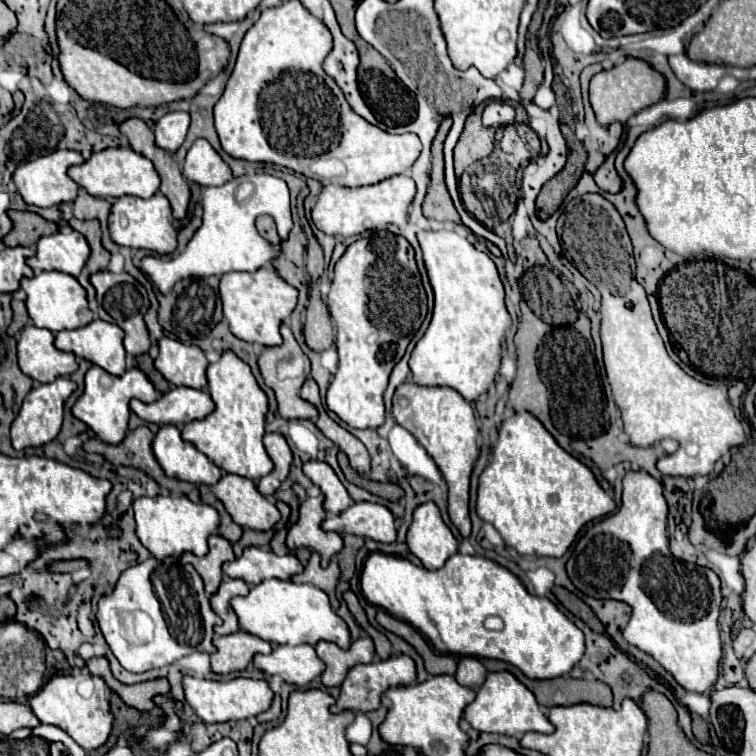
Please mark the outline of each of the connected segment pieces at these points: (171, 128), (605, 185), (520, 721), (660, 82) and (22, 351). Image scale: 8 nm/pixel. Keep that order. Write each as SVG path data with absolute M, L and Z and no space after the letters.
M172 111L166 113L154 127L154 135L156 135L156 145L174 153L186 137L190 125L190 115L184 111Z
M606 159L606 163L602 163L602 167L598 167L596 169L596 173L594 173L594 179L596 179L596 185L600 187L600 189L604 189L604 191L618 191L618 187L620 187L620 179L618 179L618 175L616 175L616 171L612 169L612 159Z
M510 671L488 673L484 685L480 685L476 693L476 699L464 709L464 717L470 723L470 727L478 731L488 731L488 733L504 733L504 735L520 737L528 731L538 731L538 733L554 731L554 725L542 713L532 691L524 687Z
M626 57L624 63L614 65L610 71L600 71L590 79L590 103L600 125L610 125L614 121L620 121L624 125L634 113L660 101L664 97L664 89L664 77L656 69L652 69L650 63L646 63L644 59Z
M26 325L20 331L16 353L22 373L38 383L52 383L56 377L70 377L78 369L76 357L58 351L54 347L54 335L36 325Z

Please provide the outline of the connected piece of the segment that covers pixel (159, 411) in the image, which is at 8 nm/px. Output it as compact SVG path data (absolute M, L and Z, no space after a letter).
M174 387L154 403L142 403L138 399L132 399L130 409L148 423L176 425L176 423L188 423L194 419L204 419L216 409L216 405L210 393L204 389Z

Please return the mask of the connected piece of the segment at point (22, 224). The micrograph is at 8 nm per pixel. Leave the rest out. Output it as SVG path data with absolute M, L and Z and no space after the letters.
M8 211L8 215L14 221L14 229L4 239L10 247L16 247L16 245L32 247L32 245L36 245L36 241L40 237L52 235L52 233L58 231L56 223L46 221L38 213L30 213L30 211Z

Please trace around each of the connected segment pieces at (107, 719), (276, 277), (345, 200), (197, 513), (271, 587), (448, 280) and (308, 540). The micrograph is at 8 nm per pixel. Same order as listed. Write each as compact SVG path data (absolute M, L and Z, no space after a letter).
M82 671L78 675L54 675L36 695L30 697L30 707L40 723L60 727L84 751L92 751L104 745L112 729L108 687L100 677L90 675L88 671Z
M260 267L252 273L224 273L220 277L220 299L224 307L224 317L236 337L258 345L280 345L282 337L278 333L278 327L296 307L298 291L288 285L274 267Z
M394 175L380 183L354 187L354 189L340 187L340 185L326 185L312 209L312 221L320 231L334 237L336 235L352 237L370 229L378 231L384 229L388 223L402 229L406 227L406 211L414 193L416 193L416 185L408 175Z
M138 497L134 501L134 515L136 515L136 535L140 543L158 559L162 561L168 555L182 555L194 553L198 557L208 553L208 537L218 529L220 519L218 511L206 503L192 503L188 497Z
M270 579L250 587L246 597L232 599L232 609L240 619L240 627L264 641L276 645L316 645L318 641L332 641L342 649L350 647L350 631L346 623L332 611L328 595L316 585L296 585L292 581Z
M440 229L440 231L420 231L416 233L424 267L428 273L428 281L434 291L434 311L432 321L424 333L424 337L416 343L412 357L410 357L410 369L414 375L414 383L418 385L446 385L456 389L466 401L478 399L478 395L486 393L488 387L494 383L494 377L500 369L500 347L504 341L504 333L510 327L512 319L504 307L504 287L498 277L494 261L482 253L476 251L476 247L462 235L458 235L452 229Z
M318 495L318 497L308 497L300 505L300 519L290 527L286 545L290 549L308 547L312 551L318 551L324 563L328 563L330 557L334 557L344 543L340 533L322 529L322 521L326 517L322 503L324 503L324 497Z

